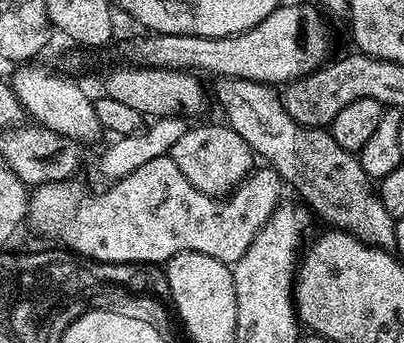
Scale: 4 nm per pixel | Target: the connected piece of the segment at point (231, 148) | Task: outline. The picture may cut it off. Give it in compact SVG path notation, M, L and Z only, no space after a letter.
M225 122L187 127L185 134L176 141L176 146L172 146L169 156L176 166L180 166L180 174L184 174L196 190L215 198L229 196L250 175L256 164L254 151L248 142L244 142L244 138L240 138L240 134Z

